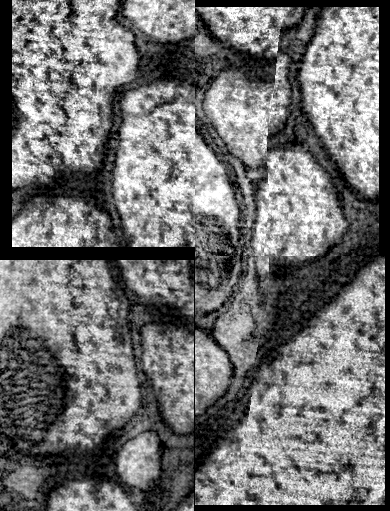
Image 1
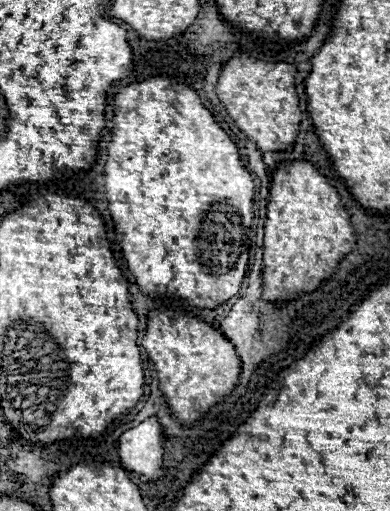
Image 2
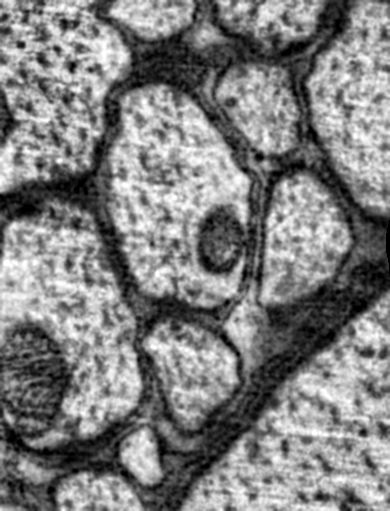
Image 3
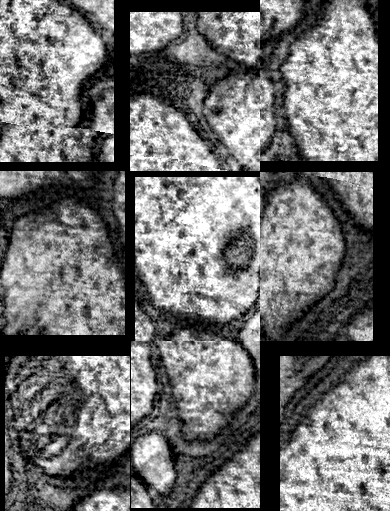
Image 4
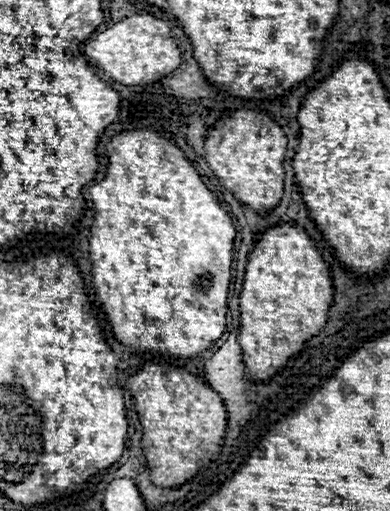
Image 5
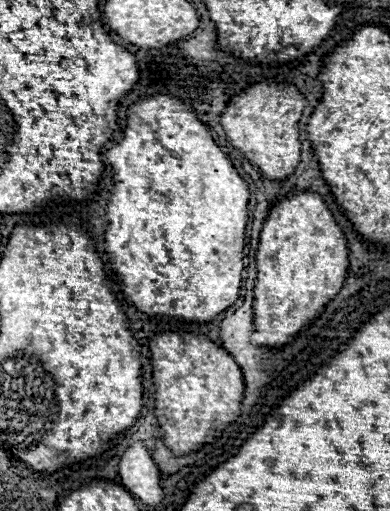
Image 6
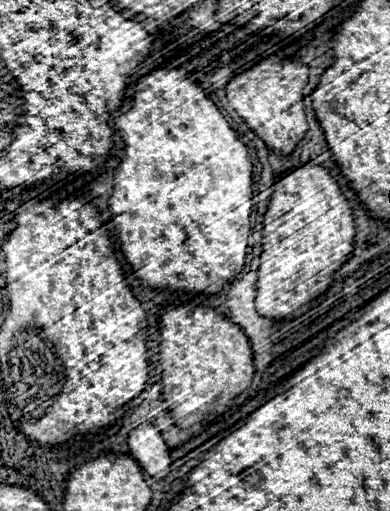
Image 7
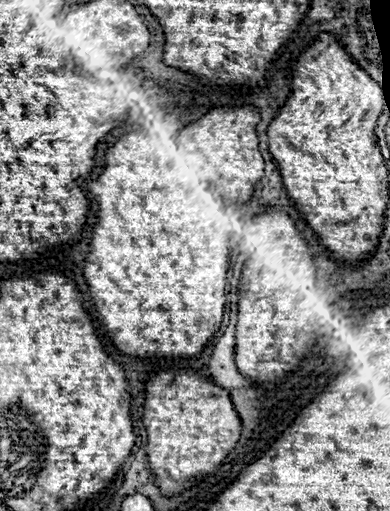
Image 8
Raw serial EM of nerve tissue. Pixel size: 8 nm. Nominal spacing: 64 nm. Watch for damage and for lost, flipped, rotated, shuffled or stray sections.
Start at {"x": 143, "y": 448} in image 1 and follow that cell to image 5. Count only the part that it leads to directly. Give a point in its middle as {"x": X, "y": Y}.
{"x": 124, "y": 508}

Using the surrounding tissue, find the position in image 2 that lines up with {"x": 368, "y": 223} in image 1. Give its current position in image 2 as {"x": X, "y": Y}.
{"x": 377, "y": 231}

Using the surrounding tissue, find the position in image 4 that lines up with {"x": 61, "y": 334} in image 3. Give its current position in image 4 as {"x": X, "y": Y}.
{"x": 68, "y": 330}

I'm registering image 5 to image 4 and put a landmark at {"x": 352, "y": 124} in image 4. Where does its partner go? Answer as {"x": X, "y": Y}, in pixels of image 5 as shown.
{"x": 361, "y": 175}

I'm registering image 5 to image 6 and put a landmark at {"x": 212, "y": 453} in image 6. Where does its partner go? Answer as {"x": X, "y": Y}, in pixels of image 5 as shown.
{"x": 196, "y": 492}

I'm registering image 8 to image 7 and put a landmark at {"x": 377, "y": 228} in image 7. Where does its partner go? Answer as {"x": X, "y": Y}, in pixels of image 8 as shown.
{"x": 340, "y": 262}

